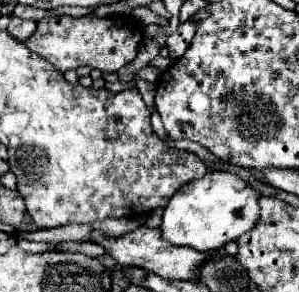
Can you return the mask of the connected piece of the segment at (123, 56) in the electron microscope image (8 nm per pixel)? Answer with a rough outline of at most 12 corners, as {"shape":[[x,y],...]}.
{"shape":[[50,16],[24,42],[58,72],[118,72],[142,34],[110,18]]}

